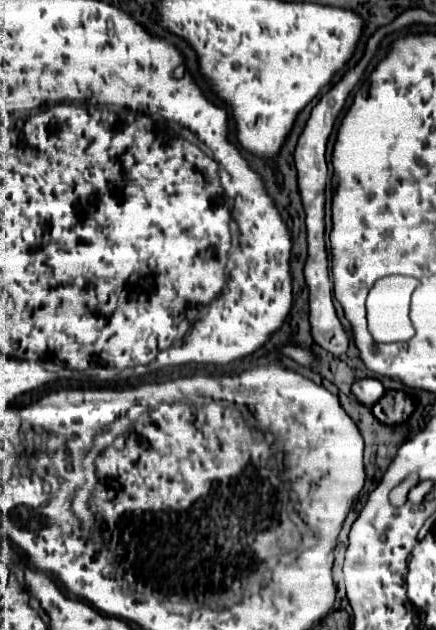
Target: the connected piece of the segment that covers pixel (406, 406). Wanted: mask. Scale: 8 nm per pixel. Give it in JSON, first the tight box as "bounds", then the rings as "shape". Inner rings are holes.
{"bounds":[371,390,413,424],"shape":[[[389,390],[377,404],[373,404],[371,412],[377,420],[381,420],[381,424],[403,424],[413,412],[413,400],[409,396],[403,396],[403,392]]]}

